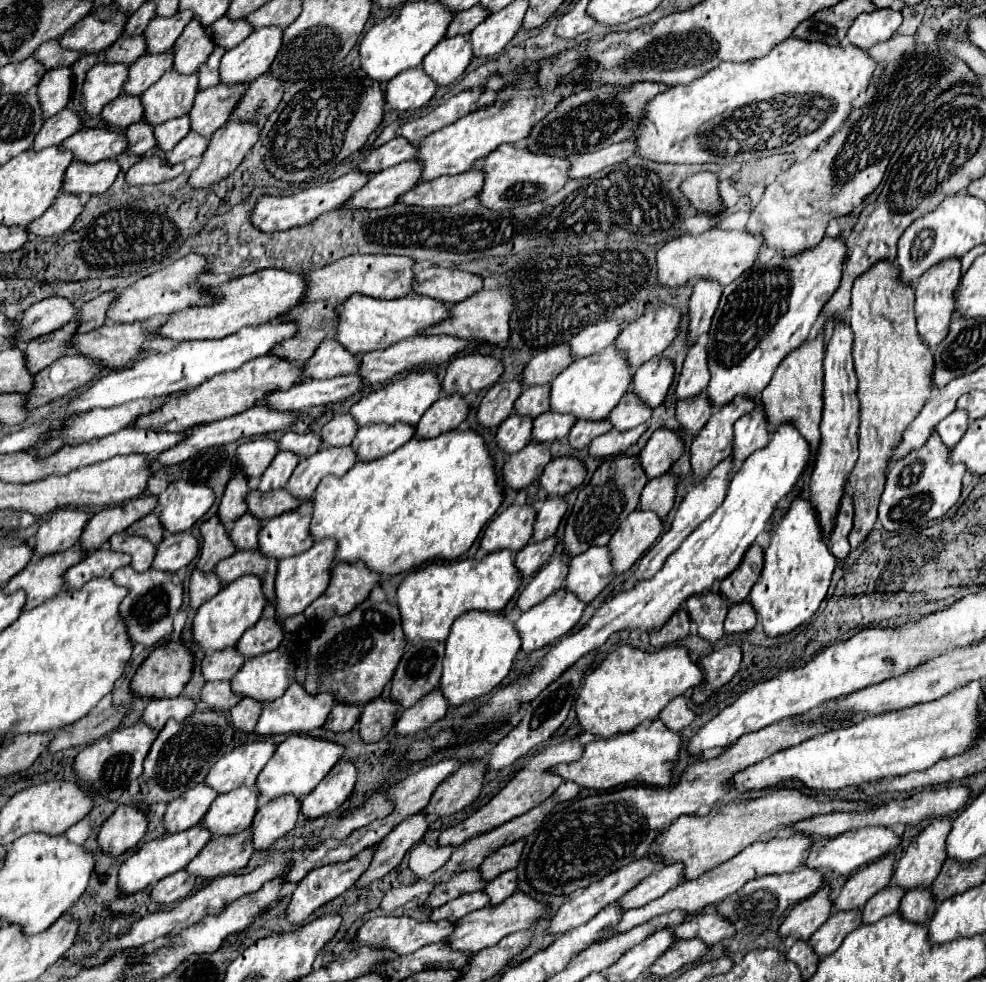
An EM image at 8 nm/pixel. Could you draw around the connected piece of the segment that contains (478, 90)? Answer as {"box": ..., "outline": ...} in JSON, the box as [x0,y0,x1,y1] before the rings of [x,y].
{"box":[398,87,484,143],"outline":[[[472,87],[472,89],[460,91],[458,95],[450,97],[444,105],[430,111],[428,115],[424,115],[424,117],[420,117],[416,121],[404,123],[398,129],[398,135],[406,137],[406,139],[412,139],[412,143],[418,143],[418,141],[422,141],[422,137],[426,137],[426,135],[454,123],[456,119],[468,115],[482,93],[484,93],[484,87]]]}

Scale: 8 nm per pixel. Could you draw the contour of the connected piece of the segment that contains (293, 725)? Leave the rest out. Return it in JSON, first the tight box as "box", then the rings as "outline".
{"box":[254,665,332,737],"outline":[[[290,665],[288,668],[290,685],[288,691],[280,697],[274,699],[272,703],[264,705],[262,715],[256,723],[254,733],[260,737],[272,737],[272,735],[284,735],[284,733],[294,733],[294,735],[306,735],[318,727],[324,725],[324,719],[328,717],[328,711],[332,709],[332,695],[308,695],[302,691],[302,687],[294,679],[295,667]]]}

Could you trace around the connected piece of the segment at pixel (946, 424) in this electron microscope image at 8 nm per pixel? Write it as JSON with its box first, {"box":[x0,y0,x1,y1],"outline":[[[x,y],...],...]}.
{"box":[936,409,970,449],"outline":[[[956,409],[956,411],[952,411],[946,419],[942,419],[942,421],[936,425],[936,431],[938,431],[940,439],[944,441],[944,445],[946,445],[948,449],[952,449],[952,447],[960,441],[960,437],[964,435],[968,423],[970,423],[968,413],[962,411],[962,409]]]}

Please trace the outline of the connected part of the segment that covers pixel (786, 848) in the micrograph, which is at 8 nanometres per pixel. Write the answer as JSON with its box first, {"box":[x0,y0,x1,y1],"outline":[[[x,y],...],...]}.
{"box":[616,833,814,933],"outline":[[[786,833],[782,837],[764,841],[764,843],[752,843],[752,847],[746,847],[742,853],[738,853],[736,857],[732,857],[728,863],[722,863],[720,867],[696,877],[696,879],[688,879],[684,883],[680,883],[680,887],[674,887],[672,891],[666,891],[662,897],[654,899],[652,903],[646,903],[644,907],[638,909],[628,909],[624,913],[624,919],[620,919],[620,923],[616,925],[616,933],[628,931],[636,925],[646,923],[648,919],[660,915],[660,913],[668,913],[674,909],[682,909],[688,911],[690,915],[694,915],[696,911],[700,911],[706,905],[718,903],[720,899],[726,899],[728,895],[736,893],[738,889],[742,889],[748,881],[756,879],[756,877],[764,877],[764,875],[772,875],[772,873],[784,873],[784,871],[794,871],[798,867],[804,865],[804,859],[808,855],[808,847],[812,847],[814,839],[810,835],[804,833]]]}

